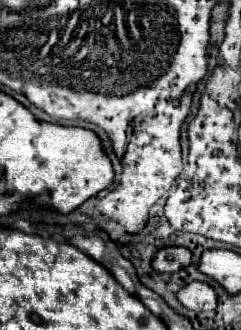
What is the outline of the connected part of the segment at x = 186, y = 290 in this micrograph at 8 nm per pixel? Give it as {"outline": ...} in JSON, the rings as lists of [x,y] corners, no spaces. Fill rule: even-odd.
{"outline":[[[190,282],[184,288],[178,290],[178,300],[196,312],[202,310],[214,310],[218,306],[218,296],[214,288],[206,282]]]}

